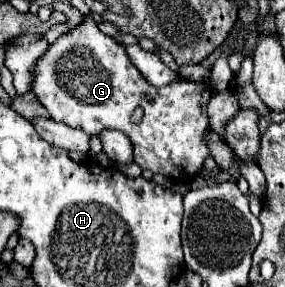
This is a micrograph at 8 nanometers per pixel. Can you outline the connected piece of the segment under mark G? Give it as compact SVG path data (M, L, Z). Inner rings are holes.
M88 16L84 18L84 22L80 26L76 26L68 34L60 36L52 46L48 46L46 54L42 56L42 62L38 62L38 70L34 70L34 72L36 72L36 80L34 80L32 92L46 106L52 120L64 122L72 128L82 128L90 136L98 136L105 129L124 132L132 140L134 162L144 170L162 174L176 182L186 182L186 180L198 176L204 160L208 156L212 156L208 142L206 142L206 134L210 130L206 104L212 96L212 86L208 86L206 82L190 82L190 80L182 80L182 78L178 78L162 88L152 86L138 72L138 68L130 62L126 48L122 44L118 44L114 38L102 34L98 30L96 22ZM138 106L144 108L144 116L140 122L134 122L132 116Z

